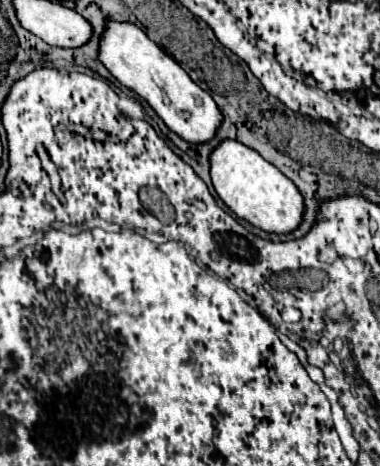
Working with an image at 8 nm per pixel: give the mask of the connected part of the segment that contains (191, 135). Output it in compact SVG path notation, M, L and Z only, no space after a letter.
M108 19L104 33L100 35L98 59L124 87L148 101L158 117L182 139L190 143L202 143L214 137L222 121L214 99L204 89L200 89L188 77L188 73L172 57L168 57L138 25Z

